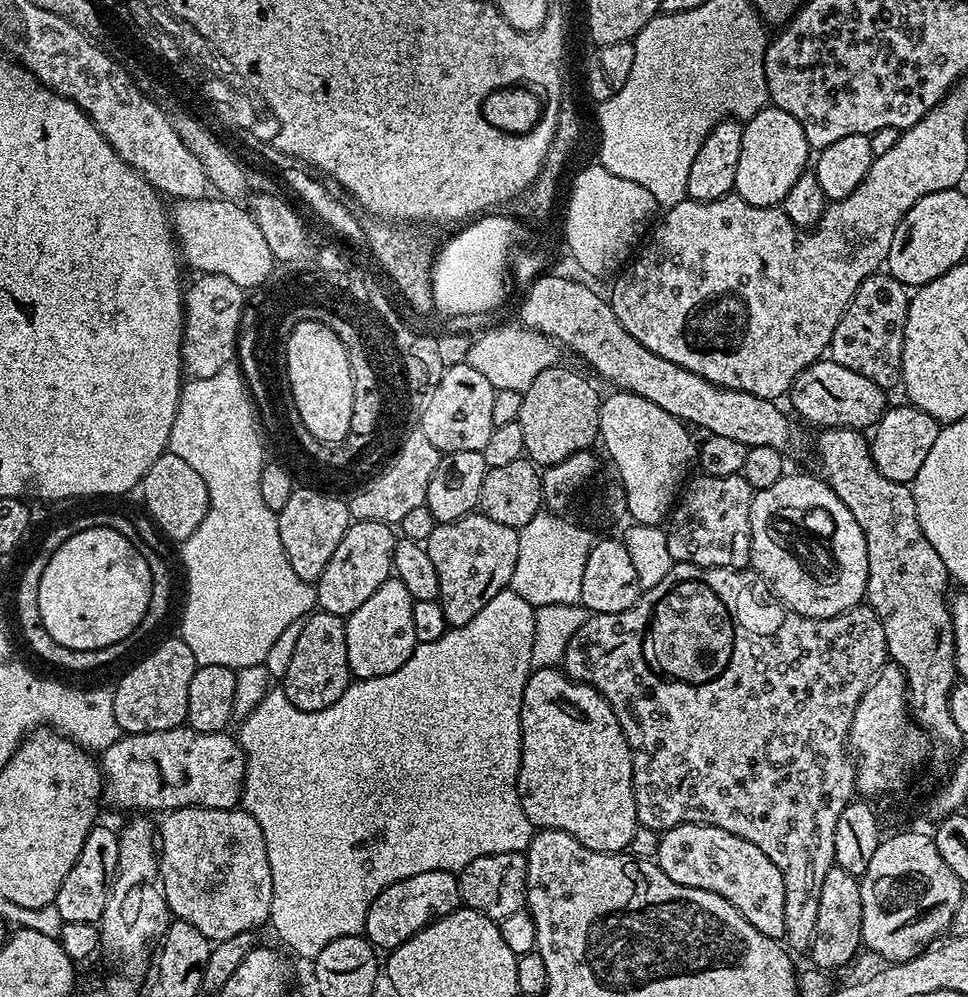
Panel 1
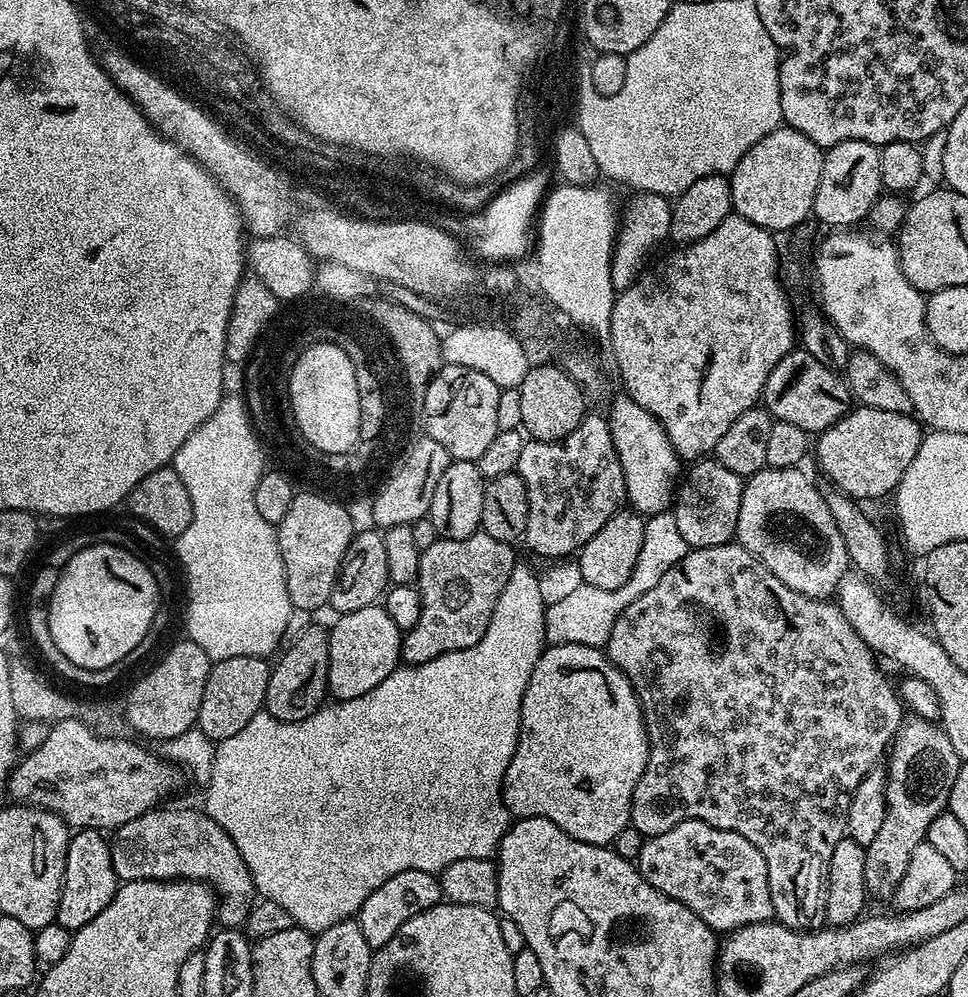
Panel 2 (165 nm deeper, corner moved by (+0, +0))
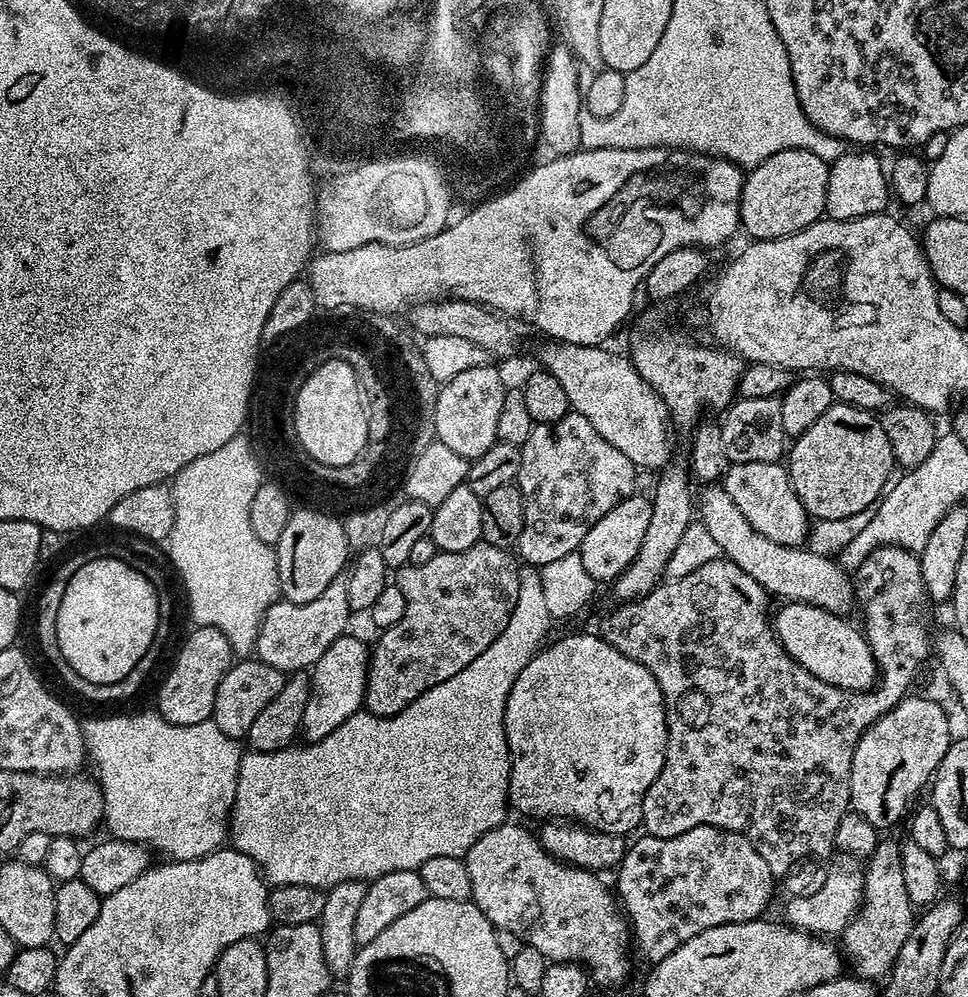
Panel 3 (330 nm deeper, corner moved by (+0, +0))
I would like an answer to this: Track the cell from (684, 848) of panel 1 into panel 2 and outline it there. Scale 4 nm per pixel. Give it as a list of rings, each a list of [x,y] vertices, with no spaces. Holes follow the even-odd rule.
[[[683,820],[678,826],[645,839],[638,867],[650,886],[694,910],[717,934],[775,917],[766,858],[742,834],[715,828],[701,820]]]

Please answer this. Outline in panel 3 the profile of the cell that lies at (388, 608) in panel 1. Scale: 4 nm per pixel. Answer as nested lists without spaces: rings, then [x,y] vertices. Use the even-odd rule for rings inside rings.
[[[345,634],[330,644],[326,654],[318,658],[318,662],[310,669],[310,702],[306,702],[306,714],[302,718],[302,736],[308,742],[315,742],[326,738],[346,718],[350,718],[355,712],[365,707],[364,695],[366,694],[366,682],[368,681],[368,661],[370,659],[369,645],[364,645],[356,636]]]

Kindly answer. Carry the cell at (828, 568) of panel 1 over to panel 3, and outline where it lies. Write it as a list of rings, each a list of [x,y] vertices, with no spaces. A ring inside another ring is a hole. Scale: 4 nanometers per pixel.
[[[746,462],[734,464],[722,477],[722,486],[730,498],[734,498],[734,506],[742,510],[742,515],[758,534],[766,534],[770,542],[778,542],[782,546],[799,548],[808,539],[810,517],[802,506],[798,494],[788,477],[787,467],[777,462]]]

